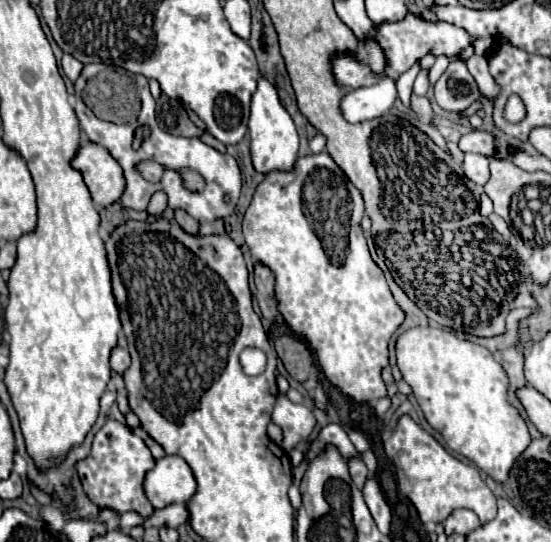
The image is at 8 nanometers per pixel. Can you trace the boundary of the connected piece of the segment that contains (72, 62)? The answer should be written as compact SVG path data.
M63 54L61 66L63 66L63 72L67 74L67 78L69 78L71 82L77 80L77 76L81 74L81 68L83 68L83 64L81 64L79 60L75 60L71 54Z

